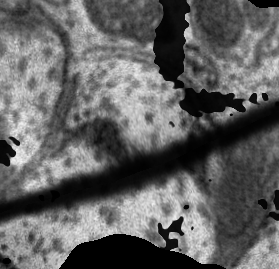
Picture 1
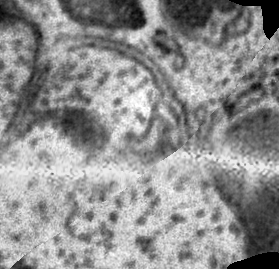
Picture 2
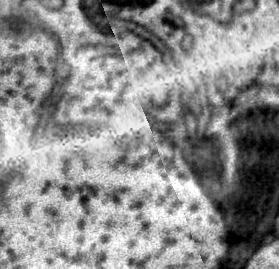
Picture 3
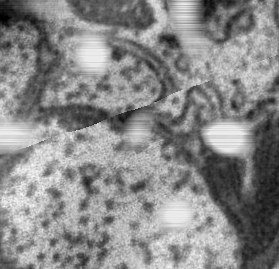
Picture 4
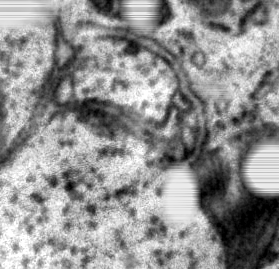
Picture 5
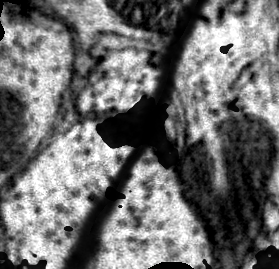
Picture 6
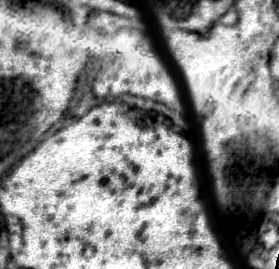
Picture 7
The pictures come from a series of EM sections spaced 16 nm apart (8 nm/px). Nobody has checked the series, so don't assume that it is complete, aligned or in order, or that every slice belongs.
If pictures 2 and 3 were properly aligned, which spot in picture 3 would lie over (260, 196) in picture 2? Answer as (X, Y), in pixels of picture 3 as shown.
(239, 189)

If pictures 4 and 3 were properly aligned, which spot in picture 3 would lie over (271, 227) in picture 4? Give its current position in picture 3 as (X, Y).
(256, 214)

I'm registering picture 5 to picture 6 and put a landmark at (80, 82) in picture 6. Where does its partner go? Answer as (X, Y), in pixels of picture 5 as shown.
(60, 73)

